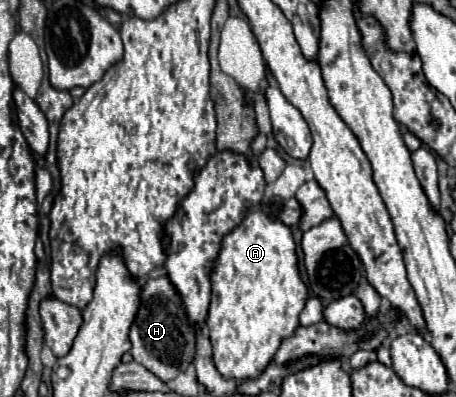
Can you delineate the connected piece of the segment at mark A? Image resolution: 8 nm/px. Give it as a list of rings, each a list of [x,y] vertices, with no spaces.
[[[262,202],[222,238],[222,250],[210,272],[212,300],[206,324],[214,350],[214,364],[224,378],[256,378],[274,358],[280,342],[298,326],[308,288],[300,276],[292,230],[278,218],[278,202]]]

